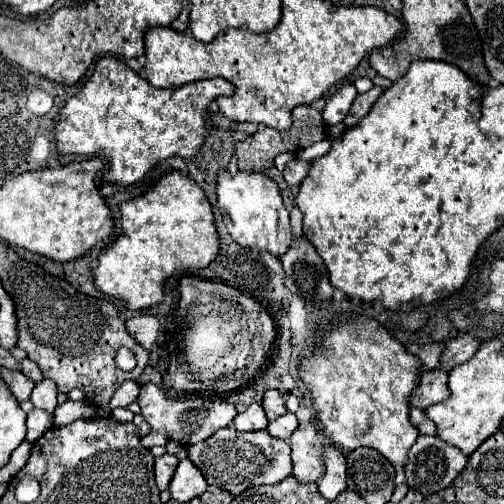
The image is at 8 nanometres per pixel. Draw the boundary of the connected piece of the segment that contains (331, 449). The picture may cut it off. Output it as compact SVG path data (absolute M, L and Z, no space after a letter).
M326 444L322 452L322 462L326 470L324 476L318 480L318 492L326 500L334 500L340 490L346 488L346 458L336 446Z

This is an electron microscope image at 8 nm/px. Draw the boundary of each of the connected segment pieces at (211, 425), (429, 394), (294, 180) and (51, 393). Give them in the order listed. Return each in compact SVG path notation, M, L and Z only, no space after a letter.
M154 384L142 386L142 392L138 396L138 404L142 408L144 420L152 426L152 430L166 430L170 440L176 440L184 446L190 446L190 444L196 444L196 442L210 438L216 430L230 426L232 420L238 414L236 406L230 404L230 402L224 402L224 400L214 402L214 400L206 400L206 398L200 398L200 396L178 398L178 400L166 398L164 392Z
M440 368L422 372L418 386L412 390L412 394L408 398L410 406L428 408L432 404L438 404L442 398L448 396L446 380L448 380L448 372L444 372Z
M294 158L294 160L290 160L288 164L286 164L286 168L284 168L284 180L290 184L290 186L298 186L304 178L306 178L306 174L308 174L308 170L310 170L310 164L308 162L304 162L304 160L300 160L300 158Z
M42 380L36 384L34 392L32 392L32 404L40 410L48 410L50 416L54 416L54 408L58 406L56 402L56 396L58 396L58 390L56 390L56 384L52 380Z

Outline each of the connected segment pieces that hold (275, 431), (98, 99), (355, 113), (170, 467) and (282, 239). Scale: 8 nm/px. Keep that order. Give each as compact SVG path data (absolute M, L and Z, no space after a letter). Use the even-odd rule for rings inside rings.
M284 414L280 418L276 418L276 422L270 422L268 424L268 432L274 436L274 438L282 438L282 440L288 440L292 436L292 432L298 428L298 420L294 414Z
M104 56L96 62L94 74L84 84L84 88L76 96L66 100L64 106L58 110L56 122L54 122L56 150L58 154L82 154L82 156L104 158L106 170L102 174L102 180L112 184L122 184L122 186L136 184L154 164L170 156L182 156L182 158L196 156L206 134L206 128L204 128L206 106L222 94L224 96L234 94L234 86L224 78L198 80L178 88L154 88L142 76L138 76L132 68L128 68L124 62Z
M374 86L374 88L368 90L366 94L358 94L356 100L352 102L352 108L350 108L348 116L344 118L344 124L350 128L350 126L354 126L354 122L358 122L360 118L364 118L364 114L368 114L368 110L372 108L372 104L376 102L376 98L378 98L382 92L384 92L382 88Z
M164 454L160 458L156 458L156 466L154 466L154 474L156 474L156 484L160 490L168 490L168 484L174 476L174 470L178 466L178 458L172 454Z
M220 170L216 194L218 194L218 208L220 208L220 214L224 218L224 224L226 224L228 232L232 234L232 238L240 246L252 246L252 248L258 248L258 250L268 250L274 256L282 256L288 250L288 246L292 244L288 210L284 208L278 184L272 178L268 178L264 172L236 172L236 174L230 174L228 170Z

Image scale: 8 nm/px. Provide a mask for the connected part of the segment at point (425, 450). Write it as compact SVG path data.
M418 436L416 444L408 450L408 464L404 466L406 484L422 494L436 494L436 492L448 488L456 480L456 476L464 470L466 462L468 462L468 456L464 456L454 446L442 442L440 438Z

